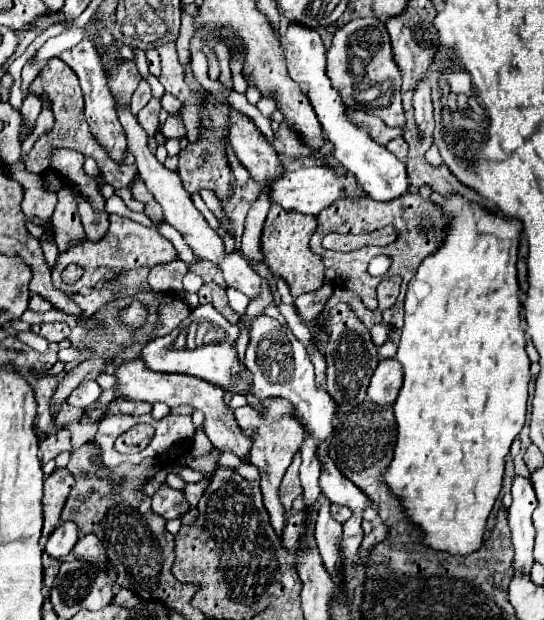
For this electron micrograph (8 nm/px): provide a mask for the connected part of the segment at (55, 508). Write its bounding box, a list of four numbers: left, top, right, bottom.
[42,469,74,539]

